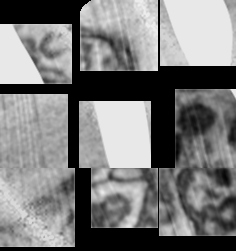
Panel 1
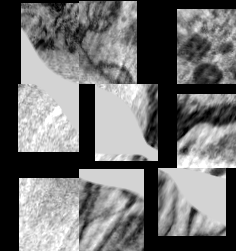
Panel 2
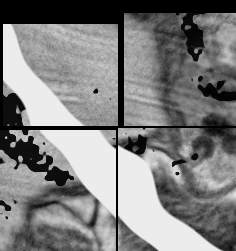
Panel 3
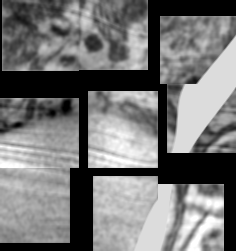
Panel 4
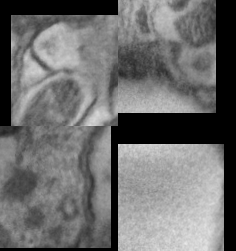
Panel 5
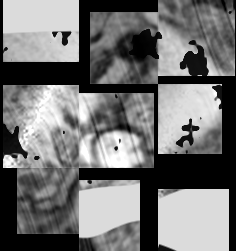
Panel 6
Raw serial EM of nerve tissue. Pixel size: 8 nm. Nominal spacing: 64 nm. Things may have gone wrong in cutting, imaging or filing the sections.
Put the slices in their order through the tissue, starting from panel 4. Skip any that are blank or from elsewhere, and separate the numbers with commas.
4, 1, 3, 2, 5, 6

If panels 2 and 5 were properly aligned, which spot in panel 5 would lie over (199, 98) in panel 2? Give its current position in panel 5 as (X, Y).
(33, 239)

